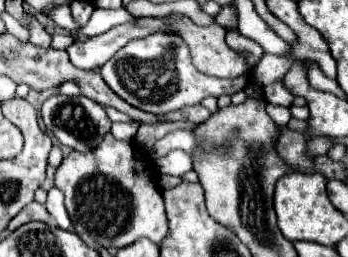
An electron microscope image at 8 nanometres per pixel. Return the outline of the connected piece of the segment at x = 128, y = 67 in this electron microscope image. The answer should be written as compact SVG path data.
M228 31L225 41L232 50L238 52L240 56L244 56L246 66L248 66L246 76L240 76L234 80L220 80L220 78L212 78L212 76L204 76L202 72L196 72L196 68L192 66L190 50L188 50L186 42L182 40L182 36L178 36L178 34L152 34L142 40L132 40L122 50L118 50L102 66L100 72L102 72L104 82L130 106L140 108L150 114L156 114L156 116L162 116L162 114L180 110L184 106L200 104L206 96L216 96L216 98L222 94L232 96L246 88L246 84L250 80L250 72L254 70L254 64L258 64L258 60L262 58L264 50L260 44L238 34L238 31Z

